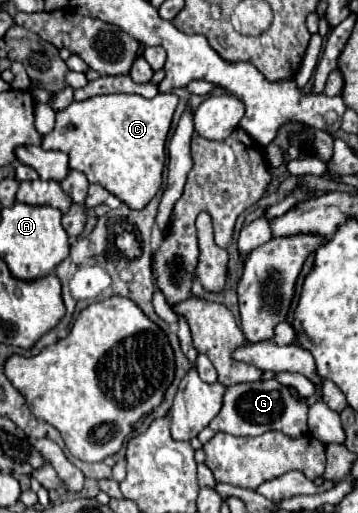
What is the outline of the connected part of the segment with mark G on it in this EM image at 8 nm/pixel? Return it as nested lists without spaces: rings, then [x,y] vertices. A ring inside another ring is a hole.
[[[277,379],[253,381],[253,383],[241,383],[241,385],[227,387],[223,395],[223,407],[217,413],[217,417],[209,423],[209,427],[213,431],[223,431],[231,435],[263,435],[267,431],[283,431],[285,435],[291,435],[293,439],[297,439],[299,435],[307,435],[307,411],[309,411],[309,405],[303,399],[293,397],[289,393],[289,387],[281,385]]]

